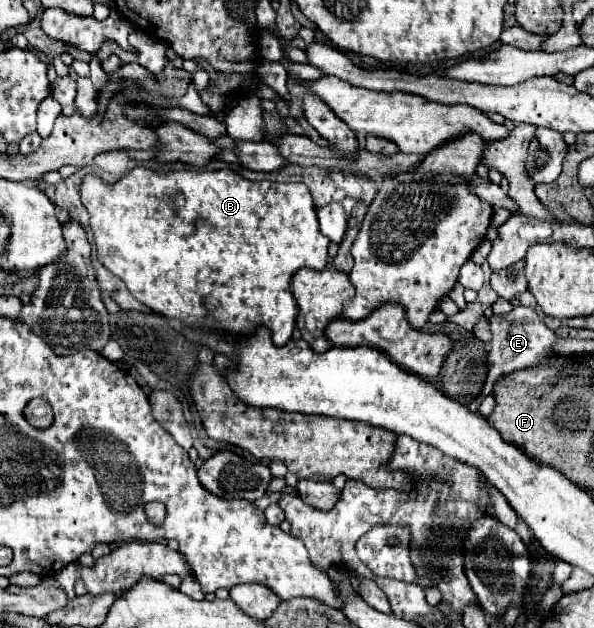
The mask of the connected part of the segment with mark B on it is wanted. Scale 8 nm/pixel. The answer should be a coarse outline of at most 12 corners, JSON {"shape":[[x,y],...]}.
{"shape":[[86,175],[98,261],[152,311],[286,345],[326,269],[304,183]]}

